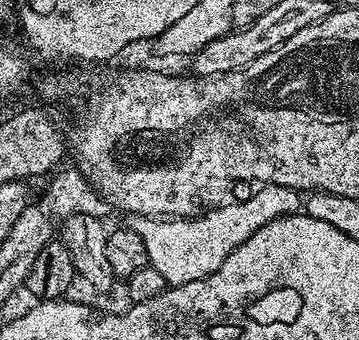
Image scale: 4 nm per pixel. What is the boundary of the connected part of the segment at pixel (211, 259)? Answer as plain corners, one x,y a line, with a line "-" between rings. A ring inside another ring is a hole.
276,186
266,187
258,196
250,200
241,200
238,204
222,203
210,208
200,216
188,218
158,218
156,216
130,215
127,226
143,238
143,246
147,246
148,267
159,270
163,274
166,285
195,282
219,268
239,246
267,222
282,215
281,203
291,196
290,189

